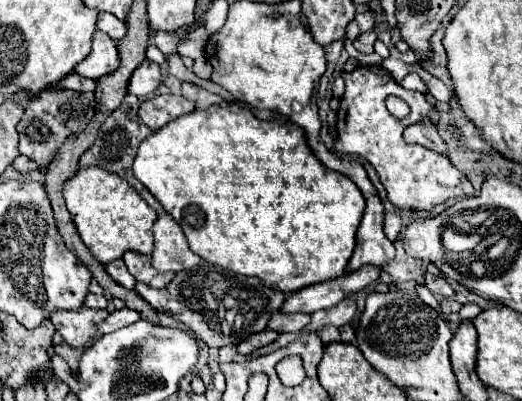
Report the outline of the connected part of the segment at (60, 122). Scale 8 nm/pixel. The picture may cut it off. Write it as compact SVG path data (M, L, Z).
M48 88L46 92L42 92L42 96L38 96L38 100L26 104L26 112L18 122L20 154L38 162L40 168L46 168L54 152L66 140L66 136L70 136L72 132L82 132L82 128L86 128L86 124L90 124L92 118L94 118L94 92Z

